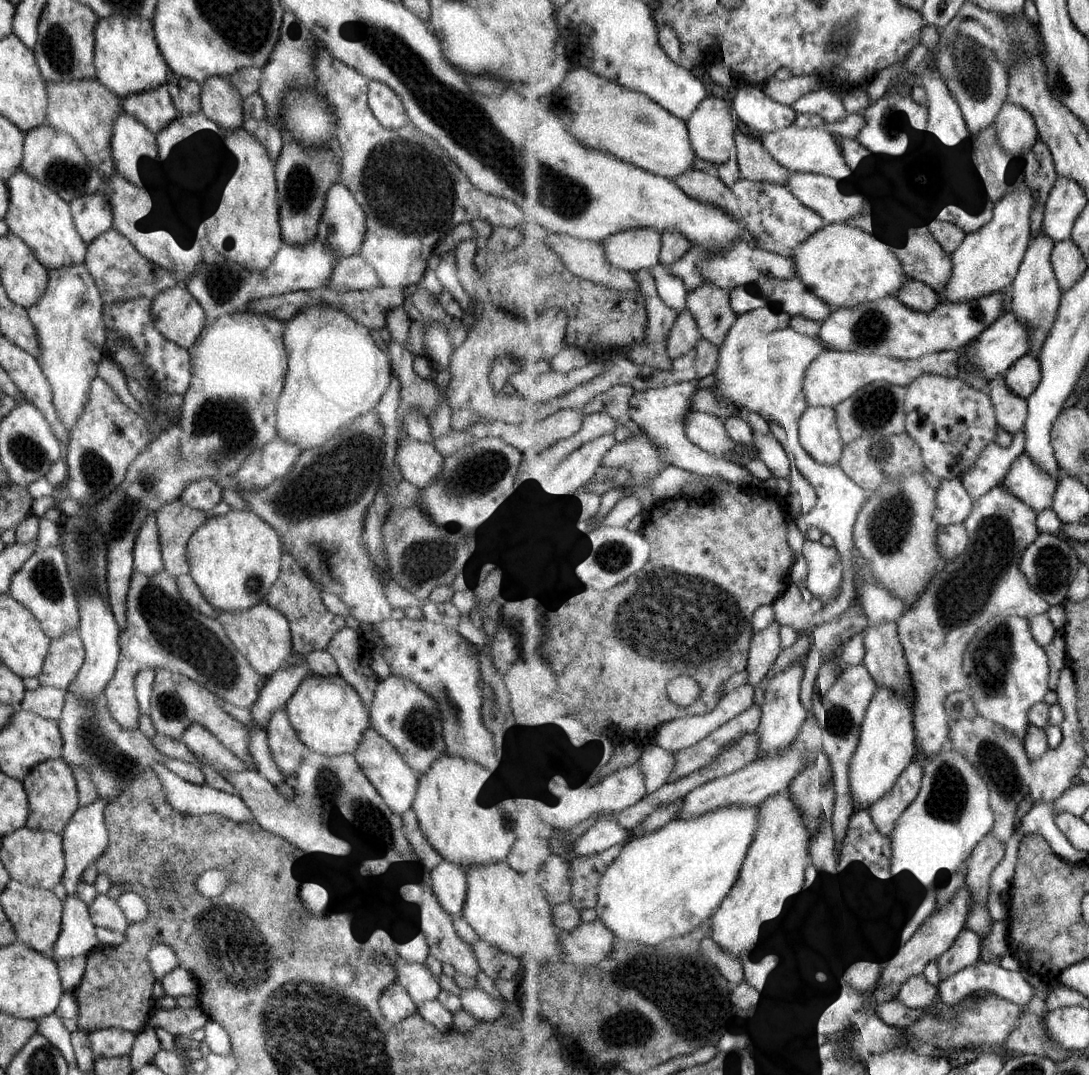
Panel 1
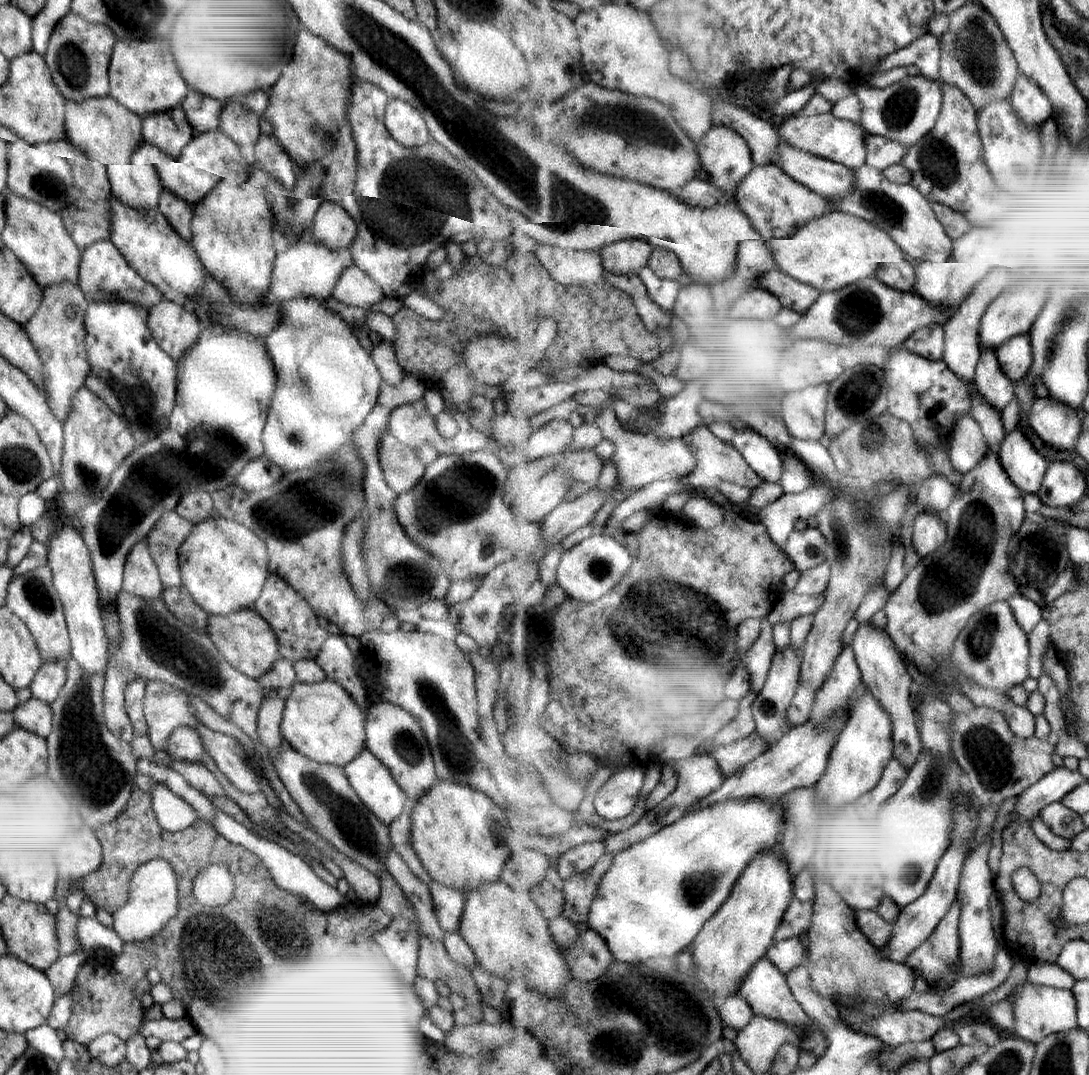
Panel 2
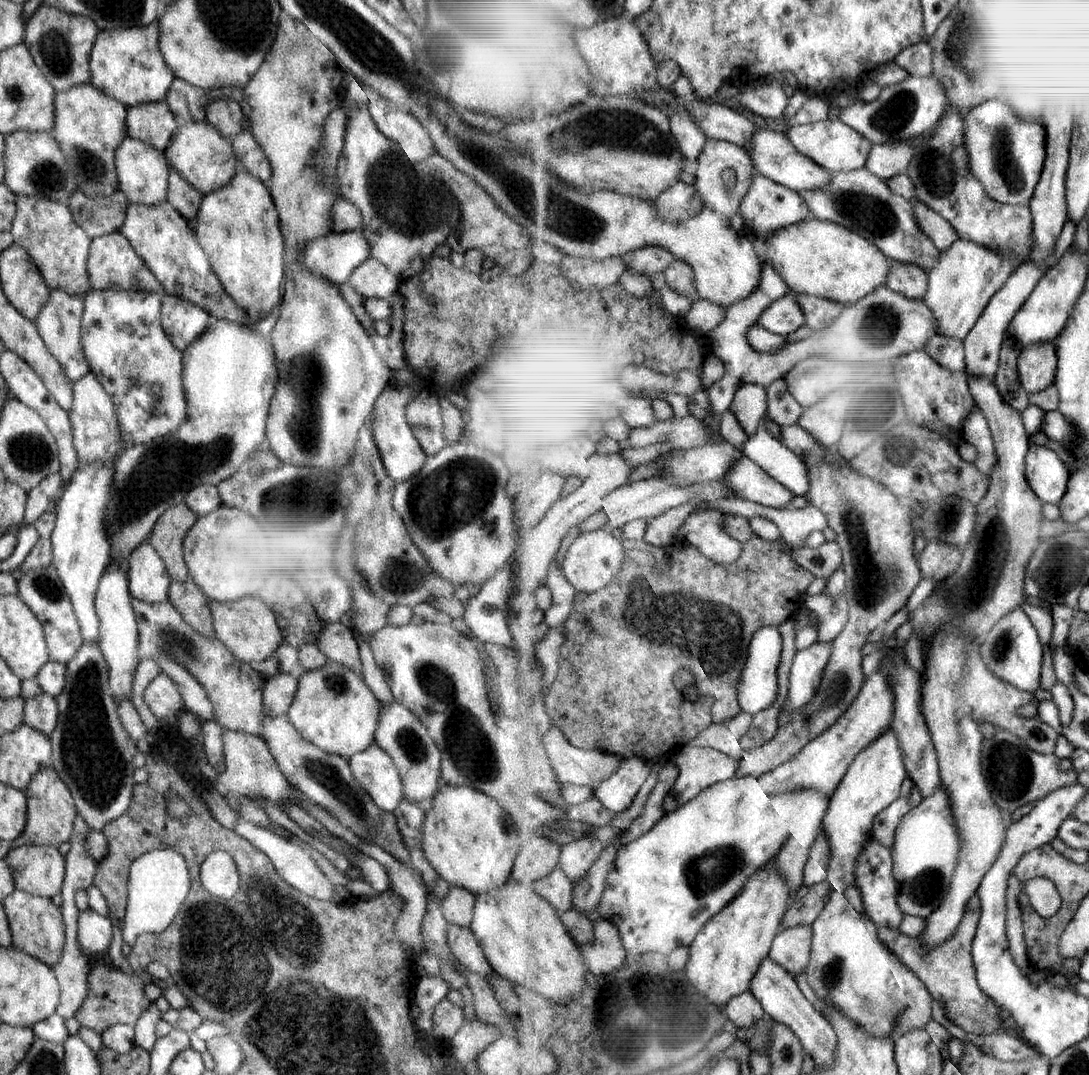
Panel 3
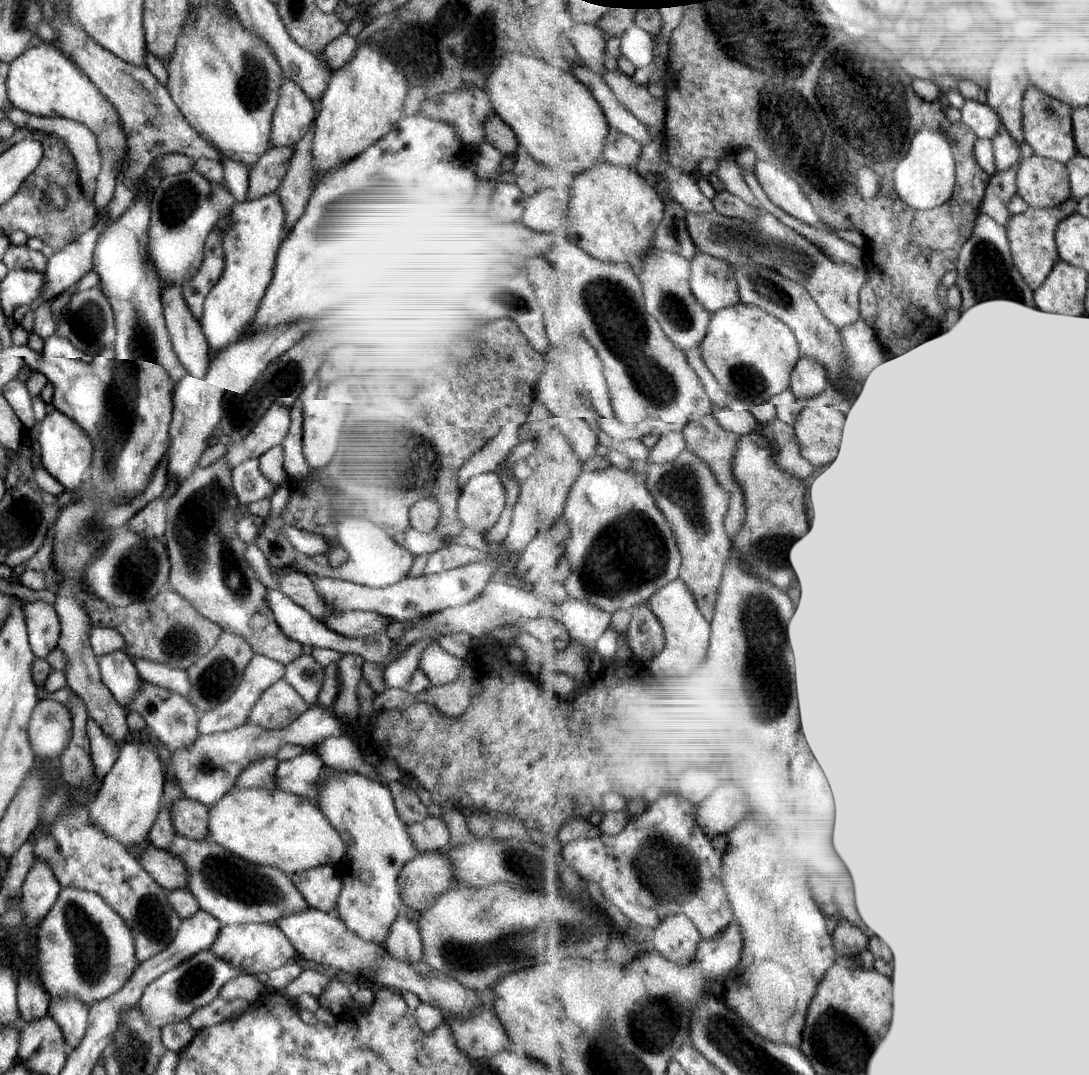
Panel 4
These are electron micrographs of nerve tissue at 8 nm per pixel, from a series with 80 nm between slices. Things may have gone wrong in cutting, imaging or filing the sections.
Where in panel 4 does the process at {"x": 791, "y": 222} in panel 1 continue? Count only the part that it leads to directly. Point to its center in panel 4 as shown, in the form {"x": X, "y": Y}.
{"x": 320, "y": 885}

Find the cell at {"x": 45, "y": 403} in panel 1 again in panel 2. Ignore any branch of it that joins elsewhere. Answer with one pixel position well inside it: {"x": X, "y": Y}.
{"x": 20, "y": 396}

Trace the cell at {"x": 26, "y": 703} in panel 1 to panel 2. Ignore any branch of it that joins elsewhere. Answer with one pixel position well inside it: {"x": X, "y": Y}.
{"x": 32, "y": 716}

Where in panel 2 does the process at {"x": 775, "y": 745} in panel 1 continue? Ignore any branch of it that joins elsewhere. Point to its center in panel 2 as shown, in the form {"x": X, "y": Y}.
{"x": 769, "y": 708}

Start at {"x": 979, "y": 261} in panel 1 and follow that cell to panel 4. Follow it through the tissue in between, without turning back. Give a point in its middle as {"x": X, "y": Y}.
{"x": 128, "y": 801}

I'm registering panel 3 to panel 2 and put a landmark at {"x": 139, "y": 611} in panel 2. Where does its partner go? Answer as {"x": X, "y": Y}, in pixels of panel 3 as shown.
{"x": 144, "y": 602}

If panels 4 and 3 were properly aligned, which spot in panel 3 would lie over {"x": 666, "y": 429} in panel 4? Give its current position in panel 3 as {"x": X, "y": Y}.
{"x": 402, "y": 632}

